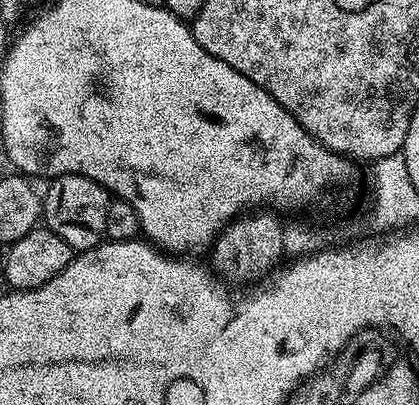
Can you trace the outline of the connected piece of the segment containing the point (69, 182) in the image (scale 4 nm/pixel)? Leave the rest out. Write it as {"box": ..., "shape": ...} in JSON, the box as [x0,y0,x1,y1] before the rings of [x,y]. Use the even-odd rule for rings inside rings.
{"box":[42,173,110,251],"shape":[[[63,173],[61,177],[51,178],[47,184],[48,190],[43,190],[42,193],[42,221],[47,229],[54,231],[54,235],[66,239],[66,243],[70,243],[74,251],[93,249],[101,244],[106,237],[106,211],[110,200],[108,190],[81,173]]]}

